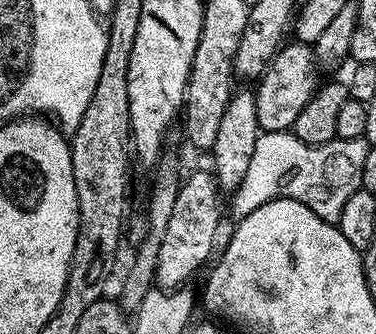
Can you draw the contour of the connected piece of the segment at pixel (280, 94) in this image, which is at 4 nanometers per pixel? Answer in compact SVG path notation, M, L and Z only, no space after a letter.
M293 40L282 45L255 86L255 116L264 133L292 131L295 120L299 120L299 112L307 108L319 89L317 74L319 67L313 61L312 49L306 43Z

